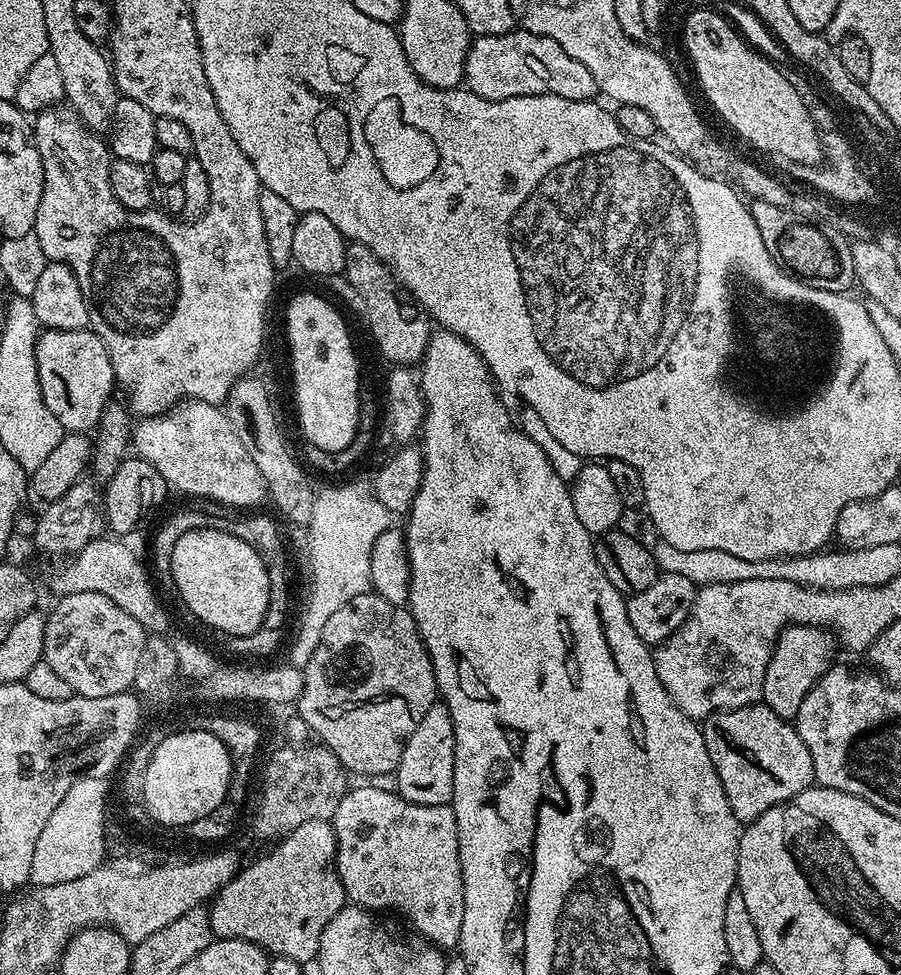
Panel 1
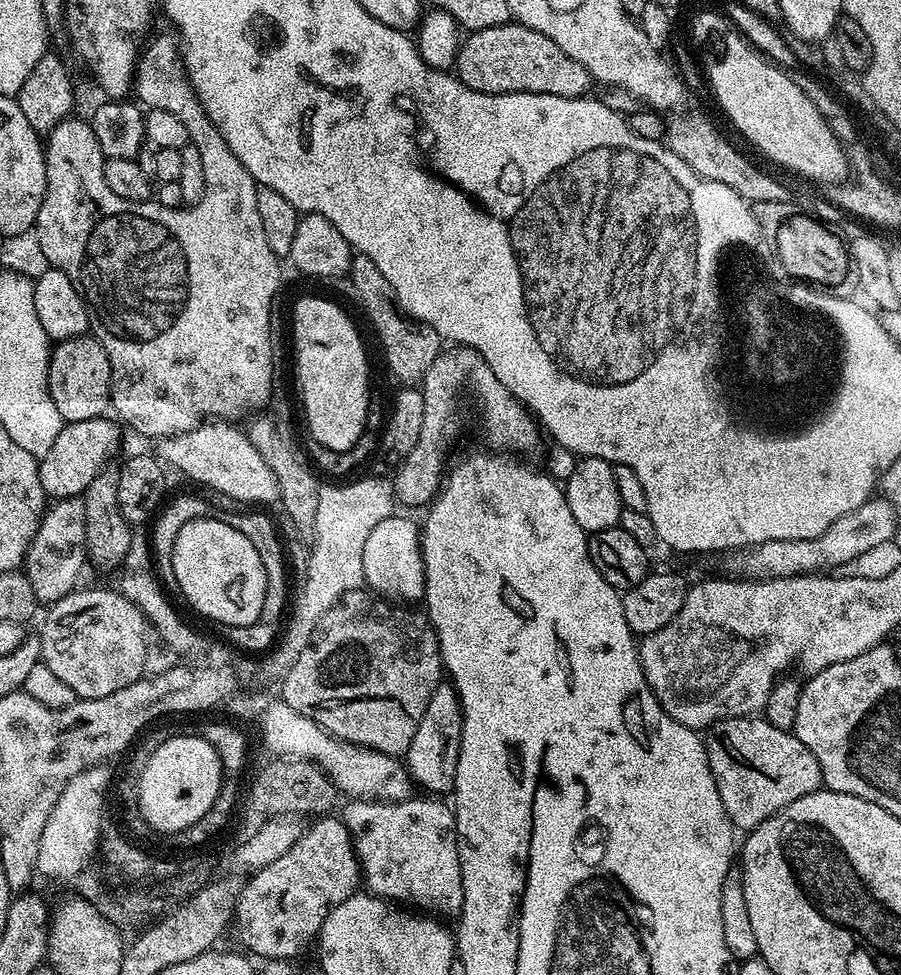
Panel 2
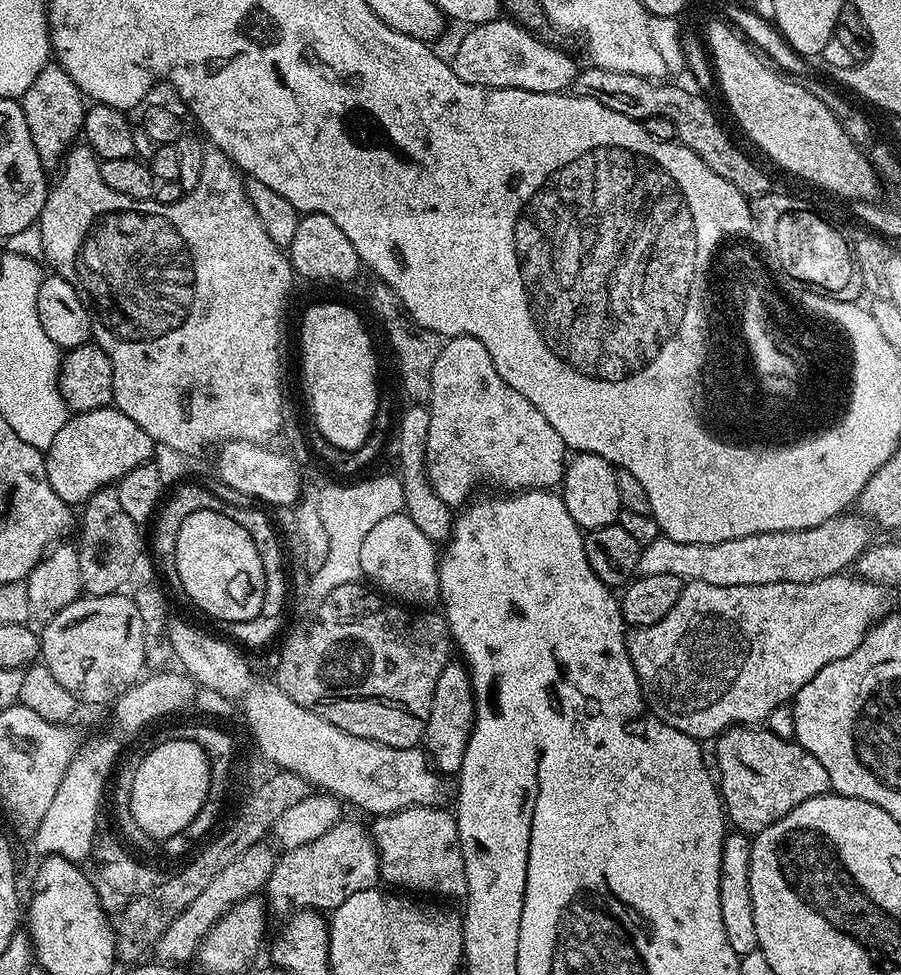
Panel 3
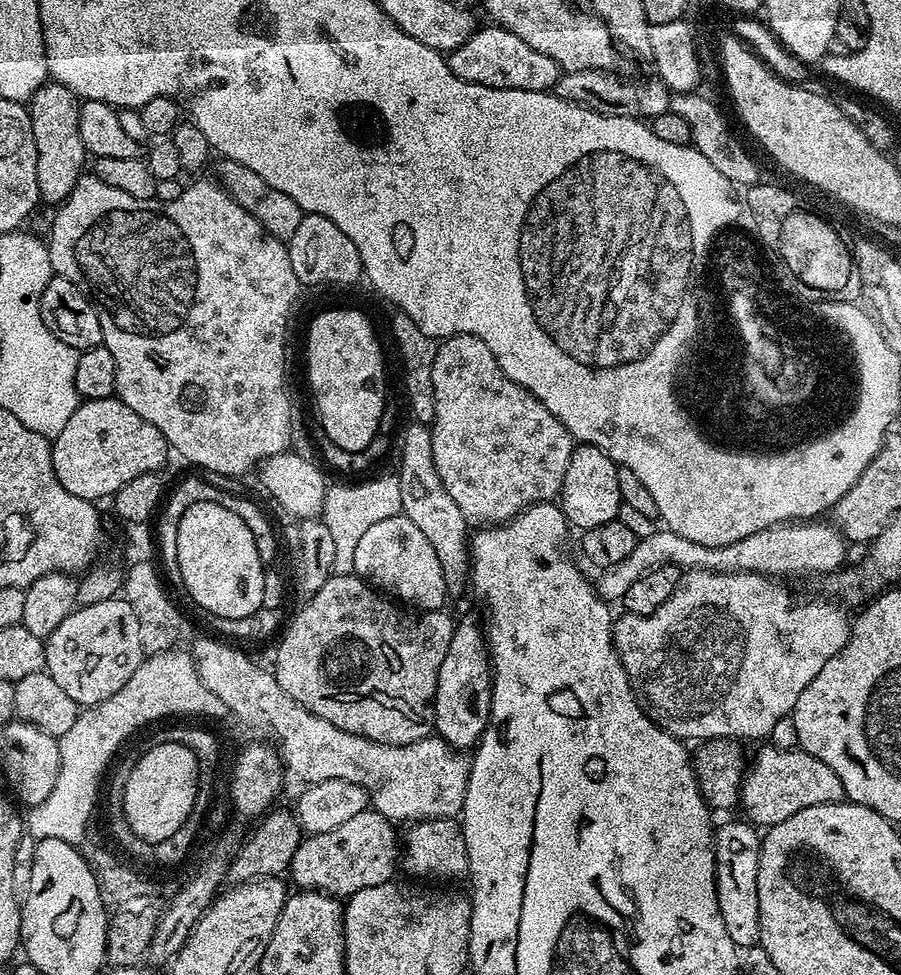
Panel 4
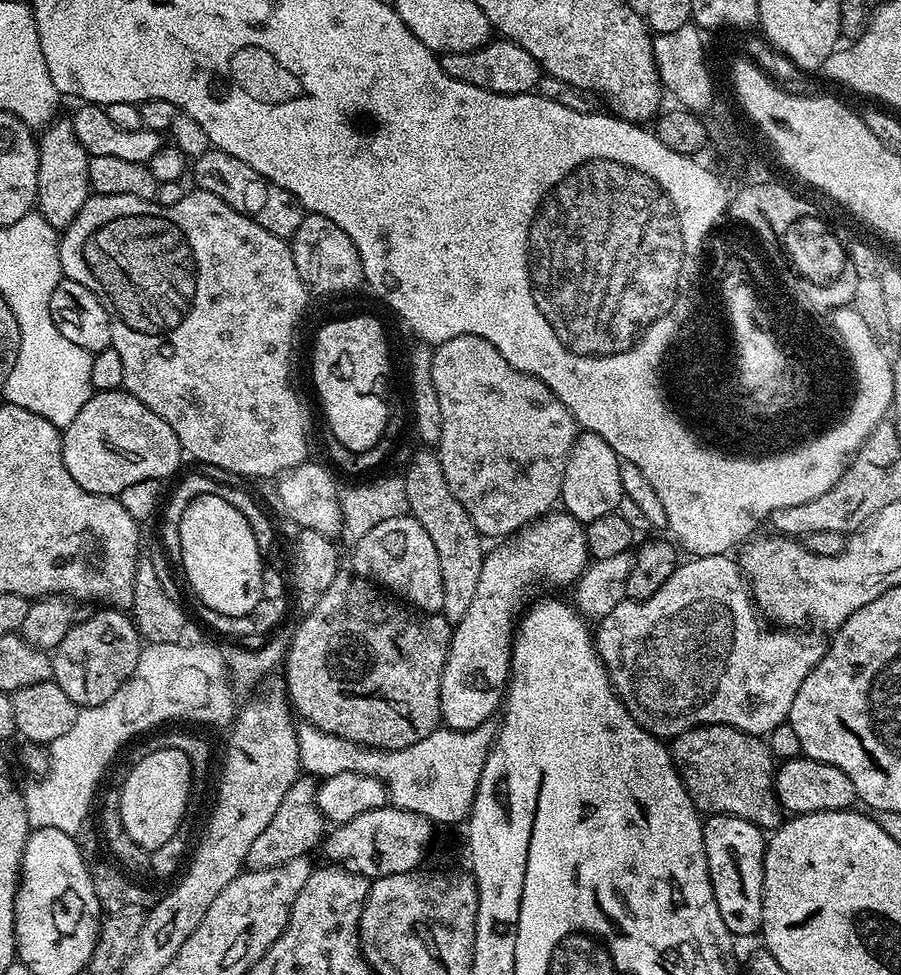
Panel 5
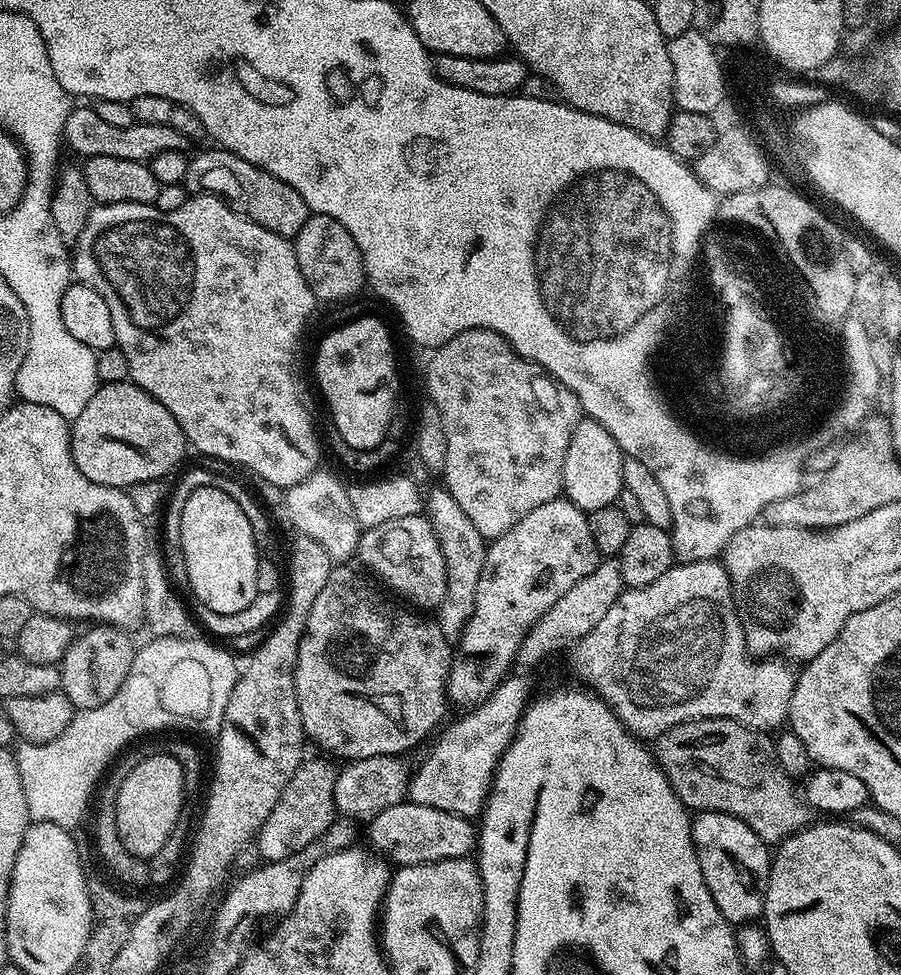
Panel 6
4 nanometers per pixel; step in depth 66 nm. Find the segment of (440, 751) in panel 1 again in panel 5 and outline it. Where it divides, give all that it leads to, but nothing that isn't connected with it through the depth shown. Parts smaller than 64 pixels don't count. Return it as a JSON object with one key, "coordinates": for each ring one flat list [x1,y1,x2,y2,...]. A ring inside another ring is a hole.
{"coordinates":[[553,510,533,520,497,544,500,545,484,557,474,602,470,602,466,618,453,627,446,666,442,670,440,718,443,727,459,732,489,723,501,707,510,678,512,638,522,612,520,595,531,584,541,584,544,588,575,585,590,563,584,525,563,510]]}

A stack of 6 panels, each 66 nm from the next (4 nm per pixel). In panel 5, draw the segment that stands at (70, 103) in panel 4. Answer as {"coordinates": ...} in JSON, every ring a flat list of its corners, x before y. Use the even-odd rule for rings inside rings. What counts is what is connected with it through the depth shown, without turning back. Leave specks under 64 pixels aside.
{"coordinates":[[53,119,39,133,38,147,38,190,36,191,36,208,40,216,46,218,51,228,63,230,78,214,78,210,88,201,88,152,78,142,78,134,74,134,71,119]]}

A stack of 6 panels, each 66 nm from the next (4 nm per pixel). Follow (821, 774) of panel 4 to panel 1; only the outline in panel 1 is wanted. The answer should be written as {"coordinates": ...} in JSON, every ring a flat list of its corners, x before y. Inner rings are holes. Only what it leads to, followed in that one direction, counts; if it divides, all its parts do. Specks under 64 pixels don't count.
{"coordinates":[[763,702,747,704,741,708,730,708,726,712,713,712,711,716,705,716,702,721,702,731,706,742,706,754,710,754,710,762,714,762,714,770,722,782,722,790,726,790,726,802,730,802,730,810,734,810,734,818,742,822,756,820,763,812,770,810,775,804,784,804,792,800,798,794,802,794,808,788,813,787,816,775,814,774,814,762,810,758,810,750,806,750,806,742,796,733,795,727,789,721,778,718,774,710,770,710]]}

